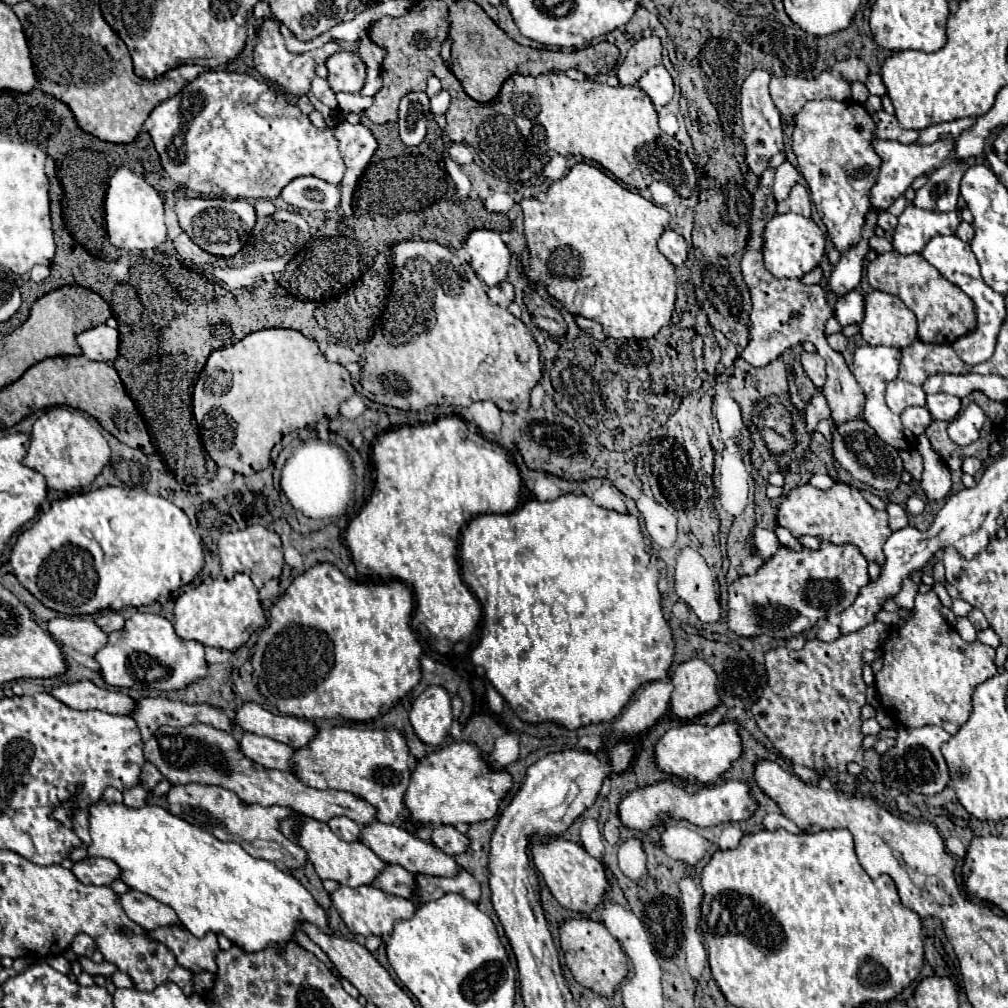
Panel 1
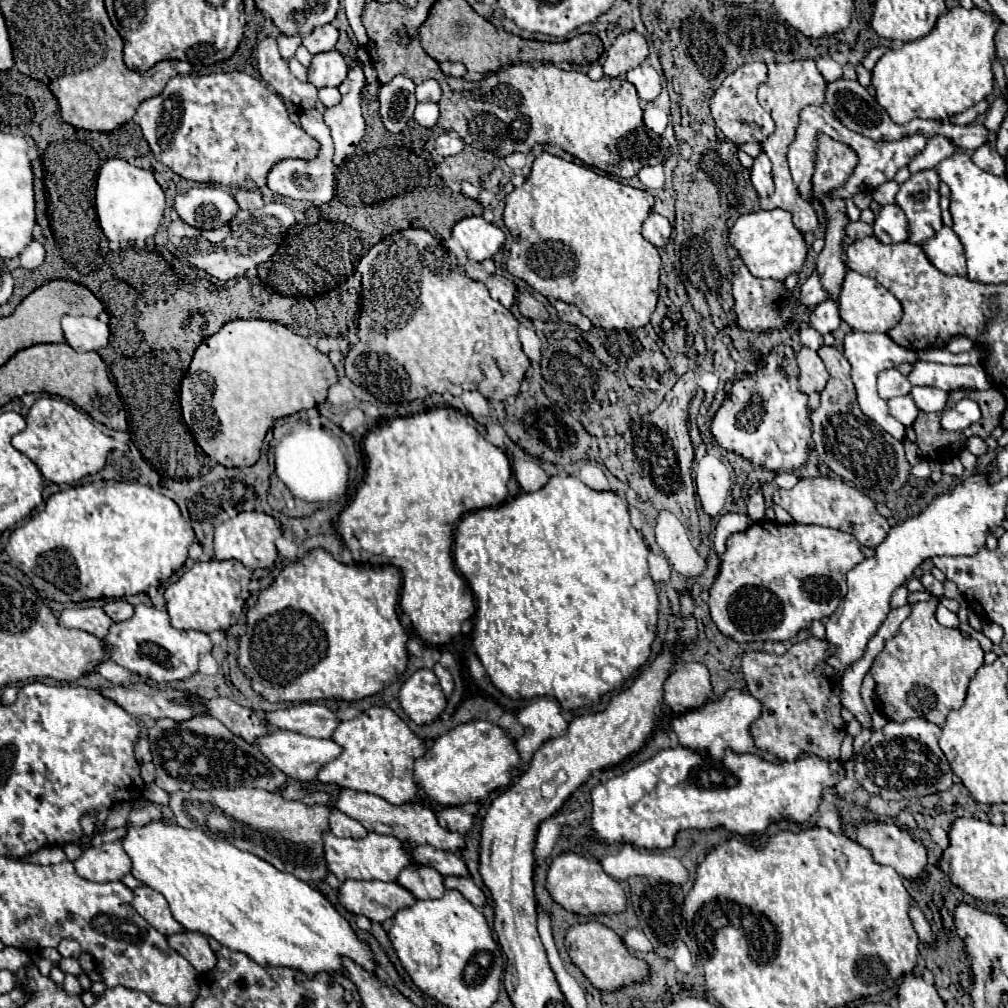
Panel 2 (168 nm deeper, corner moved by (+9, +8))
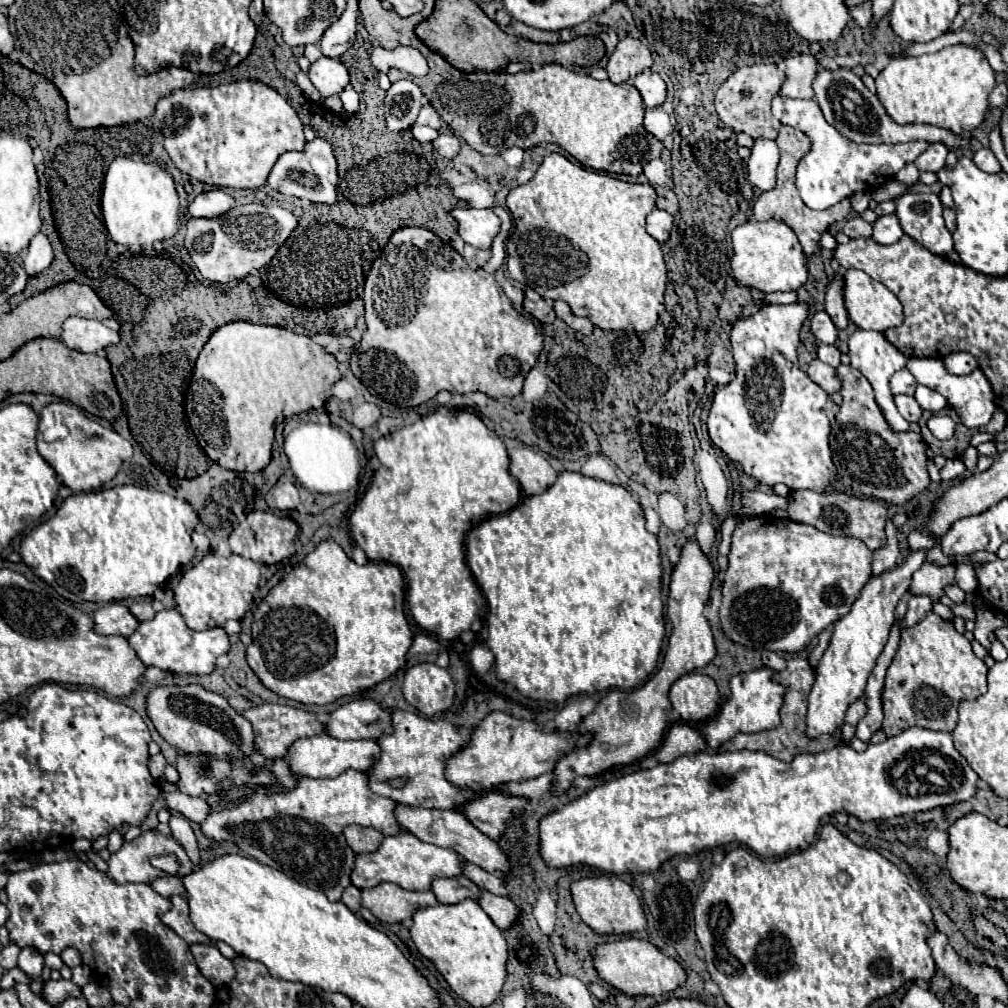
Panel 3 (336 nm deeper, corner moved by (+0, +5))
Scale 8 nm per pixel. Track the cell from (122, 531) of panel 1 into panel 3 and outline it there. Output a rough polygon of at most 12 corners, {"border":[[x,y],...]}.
{"border":[[133,485],[69,495],[21,541],[73,603],[153,595],[197,513]]}

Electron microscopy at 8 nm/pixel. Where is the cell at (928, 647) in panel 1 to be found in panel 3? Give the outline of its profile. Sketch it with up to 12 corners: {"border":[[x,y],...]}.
{"border":[[937,613],[901,633],[883,733],[951,733],[987,665]]}

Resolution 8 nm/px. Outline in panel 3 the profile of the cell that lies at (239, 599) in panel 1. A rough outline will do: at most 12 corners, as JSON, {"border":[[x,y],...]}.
{"border":[[209,553],[183,573],[177,611],[195,631],[241,619],[259,565]]}

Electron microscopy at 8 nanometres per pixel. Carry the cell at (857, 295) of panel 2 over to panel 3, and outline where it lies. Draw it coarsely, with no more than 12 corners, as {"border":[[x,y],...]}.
{"border":[[859,269],[843,273],[849,319],[885,331],[903,323],[903,307]]}

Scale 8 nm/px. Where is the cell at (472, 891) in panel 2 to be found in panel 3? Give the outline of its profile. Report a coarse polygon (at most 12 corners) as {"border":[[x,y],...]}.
{"border":[[483,891],[479,905],[507,931],[519,917],[509,897]]}

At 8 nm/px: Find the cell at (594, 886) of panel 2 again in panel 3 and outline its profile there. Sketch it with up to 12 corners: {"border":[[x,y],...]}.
{"border":[[617,875],[575,881],[579,917],[599,935],[647,927],[633,887]]}

